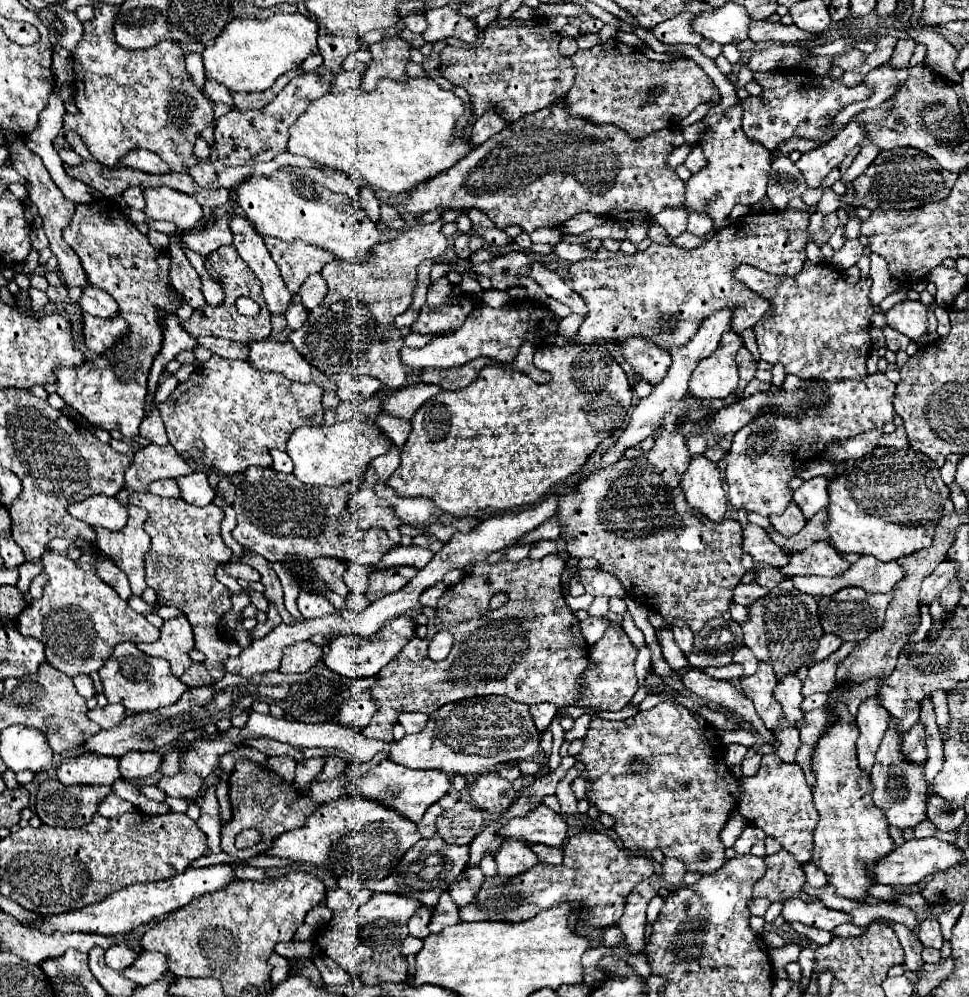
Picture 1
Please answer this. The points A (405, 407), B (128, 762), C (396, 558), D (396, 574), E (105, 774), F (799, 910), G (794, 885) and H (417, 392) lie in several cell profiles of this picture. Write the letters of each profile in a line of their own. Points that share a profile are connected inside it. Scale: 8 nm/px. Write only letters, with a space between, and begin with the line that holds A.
A H
B
C
D
E
F
G

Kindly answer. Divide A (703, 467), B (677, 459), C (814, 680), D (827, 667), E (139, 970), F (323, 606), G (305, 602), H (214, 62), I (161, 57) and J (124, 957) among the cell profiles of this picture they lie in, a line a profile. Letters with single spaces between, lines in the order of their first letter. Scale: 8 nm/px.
A
B
C D
E
F G
H
I
J

